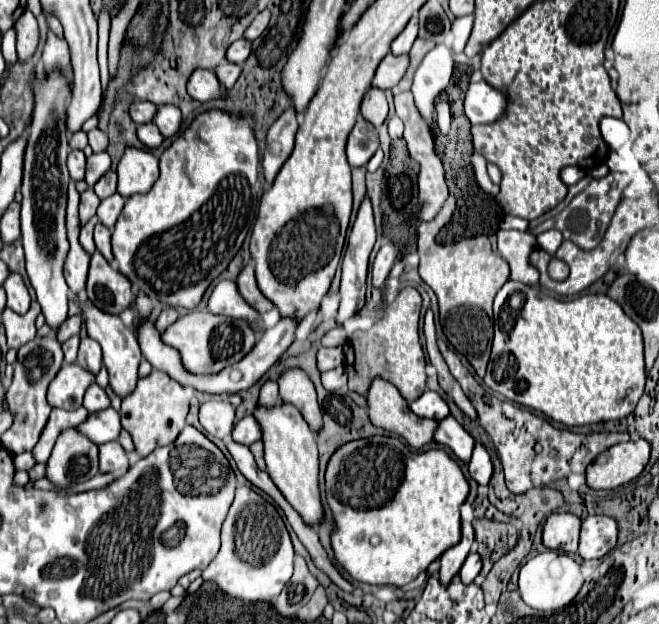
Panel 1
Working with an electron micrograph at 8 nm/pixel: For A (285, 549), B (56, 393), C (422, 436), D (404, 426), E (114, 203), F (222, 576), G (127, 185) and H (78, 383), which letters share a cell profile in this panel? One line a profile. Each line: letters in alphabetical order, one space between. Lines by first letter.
A F
B H
C D
E
G

